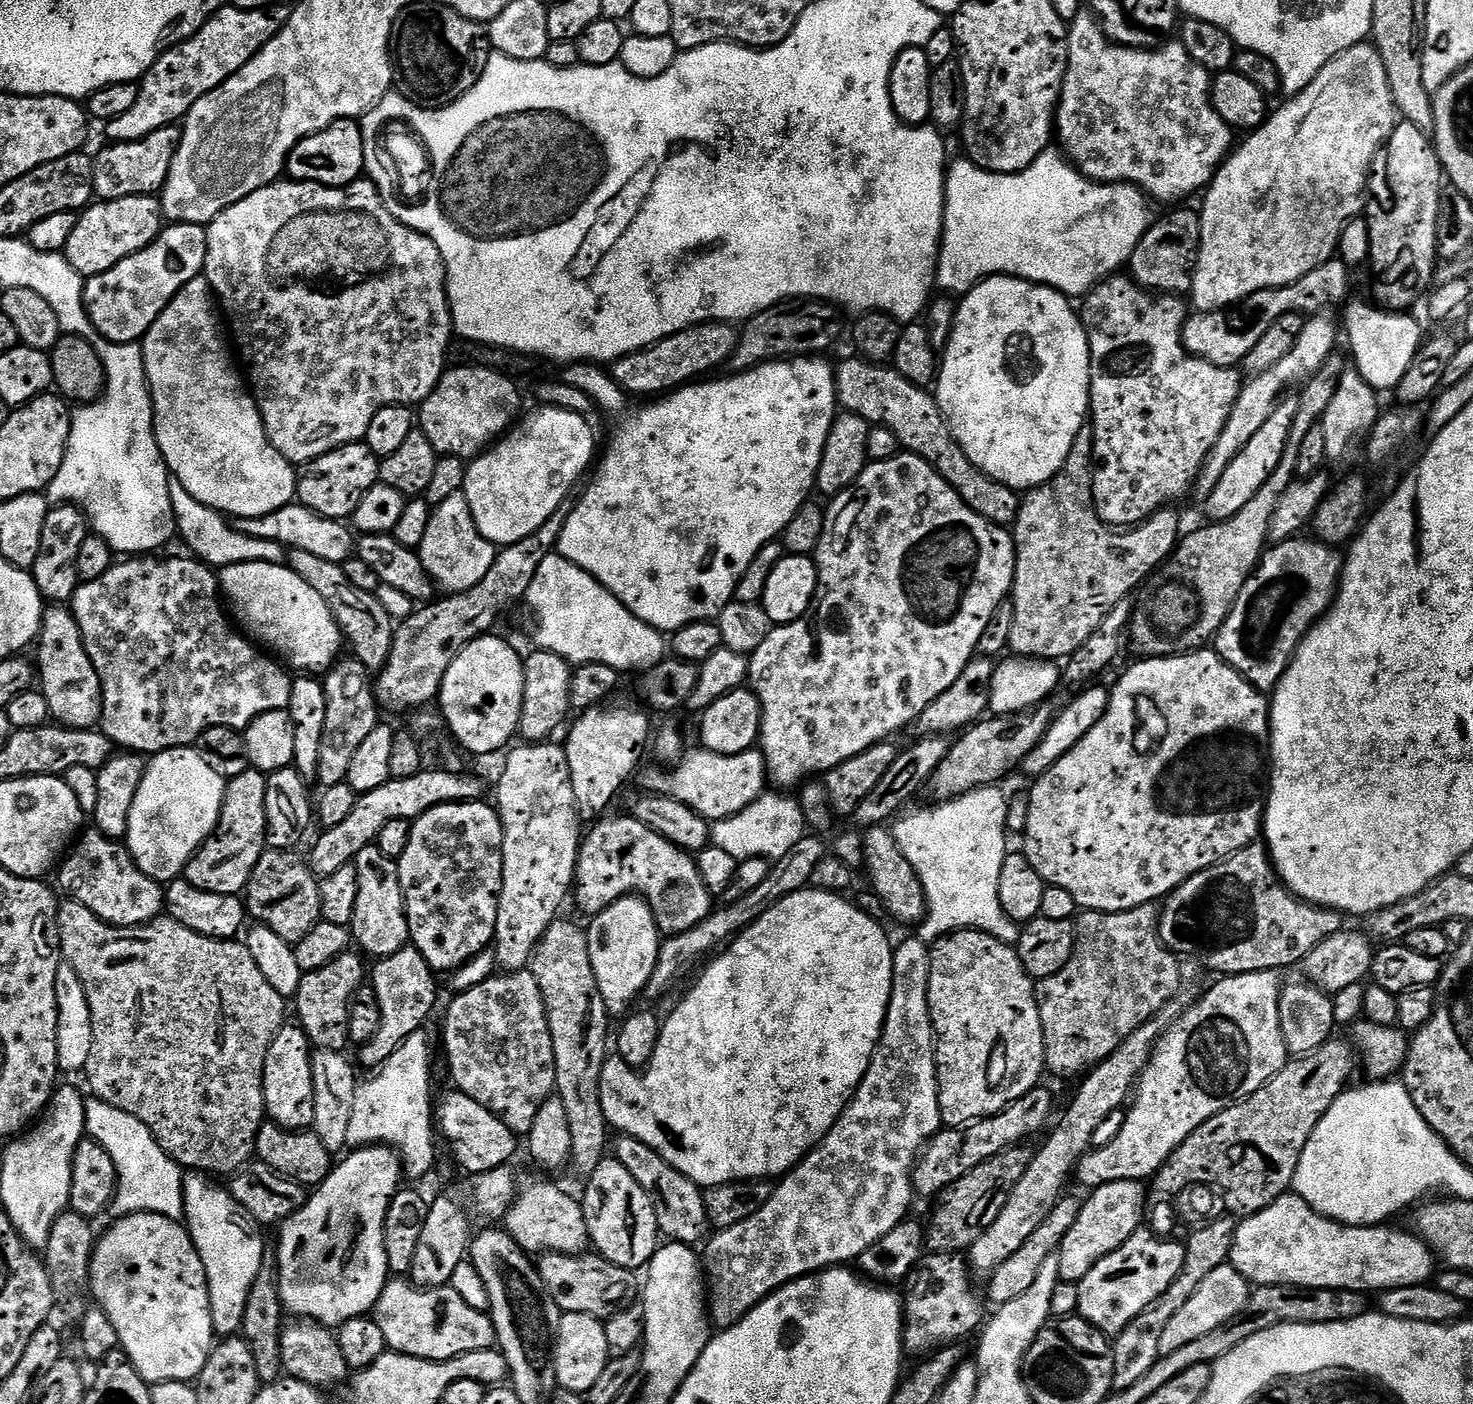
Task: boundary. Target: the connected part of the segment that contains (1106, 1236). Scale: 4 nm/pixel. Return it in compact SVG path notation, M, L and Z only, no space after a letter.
M1119 1180L1091 1189L1089 1200L1080 1206L1078 1222L1070 1226L1066 1238L1062 1238L1055 1253L1058 1258L1060 1279L1064 1282L1079 1282L1106 1254L1118 1250L1135 1234L1141 1231L1146 1220L1146 1188L1138 1180Z

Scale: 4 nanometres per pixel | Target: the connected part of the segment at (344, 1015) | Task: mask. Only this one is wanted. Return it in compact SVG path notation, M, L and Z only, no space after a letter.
M349 950L338 958L334 958L330 966L322 966L322 970L306 972L300 979L300 985L294 997L297 1016L295 1019L302 1031L308 1035L308 1043L316 1048L344 1052L349 1047L348 1009L366 980L366 964L364 968L359 958L361 959L355 951Z

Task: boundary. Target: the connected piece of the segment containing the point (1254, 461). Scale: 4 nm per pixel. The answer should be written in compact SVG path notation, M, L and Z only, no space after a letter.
M1281 399L1280 403L1276 405L1274 414L1270 414L1270 418L1266 418L1262 430L1258 430L1258 434L1254 434L1254 438L1250 438L1250 442L1246 442L1246 446L1237 454L1234 462L1230 462L1230 466L1226 466L1226 474L1222 474L1218 486L1214 486L1214 490L1202 504L1202 508L1208 511L1207 519L1209 521L1228 520L1234 514L1238 514L1238 510L1242 510L1242 506L1246 506L1246 502L1250 502L1250 498L1254 498L1254 494L1258 494L1258 490L1262 490L1262 486L1268 481L1270 474L1274 474L1274 466L1278 466L1278 458L1282 458L1282 454L1286 450L1286 438L1290 438L1290 422L1295 413L1295 399Z

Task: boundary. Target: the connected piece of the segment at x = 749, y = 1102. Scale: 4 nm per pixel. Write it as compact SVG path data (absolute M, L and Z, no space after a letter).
M811 886L803 892L790 894L766 910L766 914L749 924L719 955L712 958L717 960L709 959L708 969L697 978L696 985L685 994L684 1001L668 1017L663 1017L658 1046L654 1046L654 1054L642 1074L620 1056L613 1055L604 1061L600 1097L602 1114L606 1114L609 1125L617 1133L638 1138L653 1148L662 1159L670 1162L670 1166L674 1166L674 1170L686 1174L686 1178L699 1184L701 1189L730 1184L733 1180L780 1178L791 1172L820 1143L847 1108L876 1052L890 1002L893 941L888 941L883 926L874 917L867 916L862 909L855 908L844 899L848 898L834 892L820 892Z

